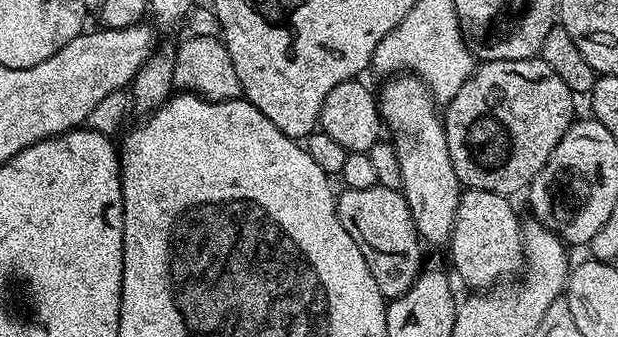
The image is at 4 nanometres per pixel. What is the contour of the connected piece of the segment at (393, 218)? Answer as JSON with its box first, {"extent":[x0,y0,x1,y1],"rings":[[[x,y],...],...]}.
{"extent":[336,185,425,301],"rings":[[[379,185],[370,189],[344,189],[337,194],[336,212],[342,221],[342,229],[350,233],[354,245],[358,245],[362,257],[366,257],[366,265],[374,281],[378,281],[378,289],[385,300],[391,301],[406,293],[425,266],[425,248],[403,190],[395,191]]]}

